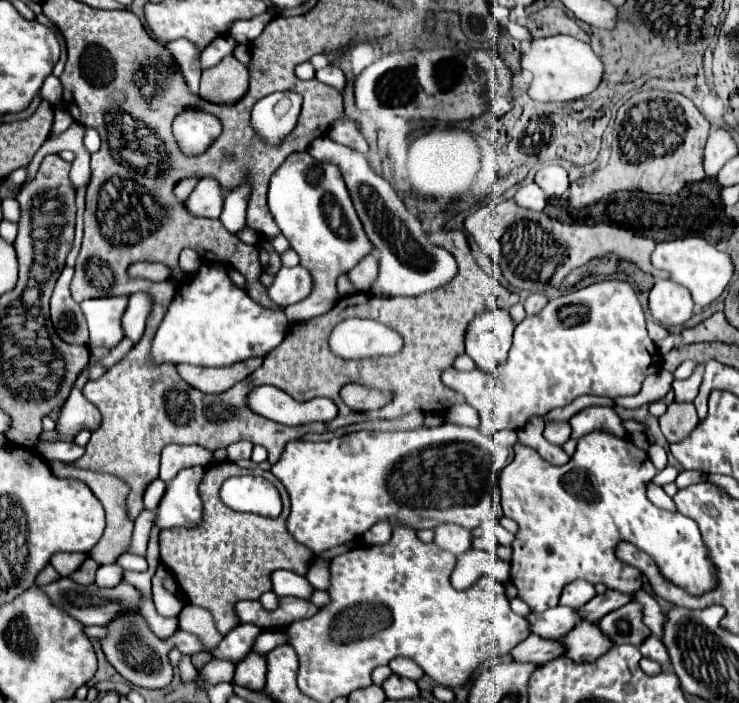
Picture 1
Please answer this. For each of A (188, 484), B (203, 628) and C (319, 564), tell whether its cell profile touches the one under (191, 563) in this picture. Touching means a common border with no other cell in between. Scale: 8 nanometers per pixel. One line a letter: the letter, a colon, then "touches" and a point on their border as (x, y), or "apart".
A: touches (202, 508)
B: touches (211, 614)
C: touches (309, 565)

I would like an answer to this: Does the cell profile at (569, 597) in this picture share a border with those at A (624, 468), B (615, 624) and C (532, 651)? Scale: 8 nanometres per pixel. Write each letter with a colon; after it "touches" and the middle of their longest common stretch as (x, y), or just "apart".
A: touches (571, 582)
B: apart
C: apart

